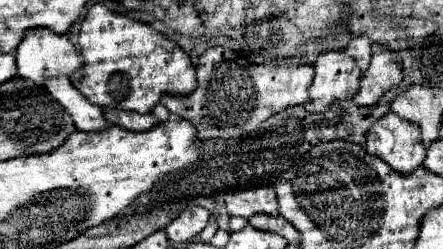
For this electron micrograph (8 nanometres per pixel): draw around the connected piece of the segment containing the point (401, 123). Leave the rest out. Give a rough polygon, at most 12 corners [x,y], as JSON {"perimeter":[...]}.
{"perimeter":[[395,113],[371,125],[365,151],[401,175],[427,153],[417,125]]}

